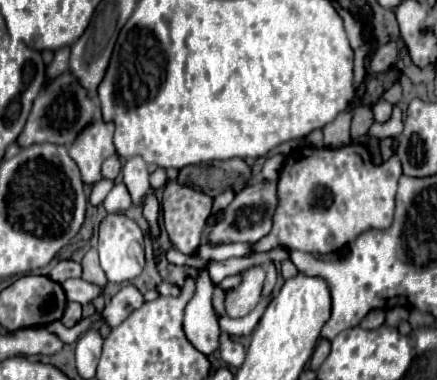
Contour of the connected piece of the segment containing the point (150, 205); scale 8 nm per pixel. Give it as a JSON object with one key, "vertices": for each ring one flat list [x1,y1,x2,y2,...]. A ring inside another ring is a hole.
{"vertices":[[149,194,143,202,143,216,149,220,151,224,151,230,153,230,153,236,159,234,159,228,157,228,157,214,159,214,159,202,157,202,157,196,155,194]]}

